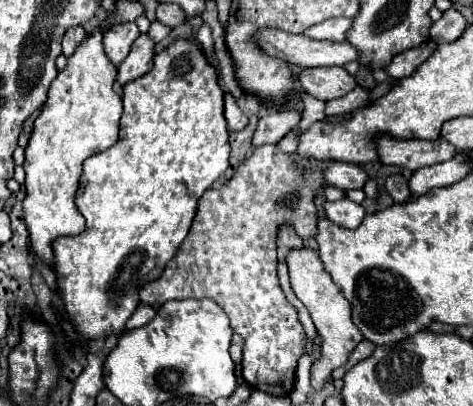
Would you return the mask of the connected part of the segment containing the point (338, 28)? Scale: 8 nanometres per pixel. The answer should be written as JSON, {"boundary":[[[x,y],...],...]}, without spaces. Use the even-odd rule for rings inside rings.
{"boundary":[[[344,17],[328,19],[314,27],[308,27],[304,35],[318,41],[346,41],[346,31],[350,29],[350,25],[352,25],[352,19],[344,19]]]}

